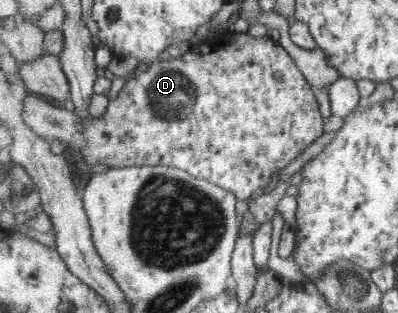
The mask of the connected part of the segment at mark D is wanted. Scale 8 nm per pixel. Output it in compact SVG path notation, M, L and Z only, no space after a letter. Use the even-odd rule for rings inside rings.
M219 33L213 35L199 46L199 51L186 52L177 58L164 57L150 64L149 69L141 73L136 79L130 80L122 88L117 98L110 102L105 115L99 118L89 116L86 121L82 120L75 111L67 111L65 108L53 107L47 98L30 94L26 97L25 109L23 110L23 119L33 130L39 129L37 133L41 137L51 137L51 133L57 137L65 146L79 151L85 155L85 161L92 167L95 164L107 165L111 168L124 167L143 167L143 166L173 166L188 171L191 175L199 179L205 178L219 187L231 190L239 200L250 200L256 194L263 192L270 183L277 177L281 169L285 169L293 159L297 159L315 139L323 135L323 118L319 111L319 103L311 91L311 85L305 79L305 74L297 65L296 59L279 43L273 41L270 36L253 37L246 33Z

